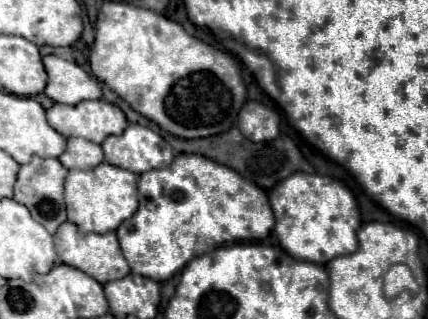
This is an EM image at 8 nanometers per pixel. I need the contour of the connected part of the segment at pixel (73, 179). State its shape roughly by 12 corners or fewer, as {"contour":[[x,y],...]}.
{"contour":[[101,163],[71,169],[67,217],[115,231],[137,211],[137,175]]}

